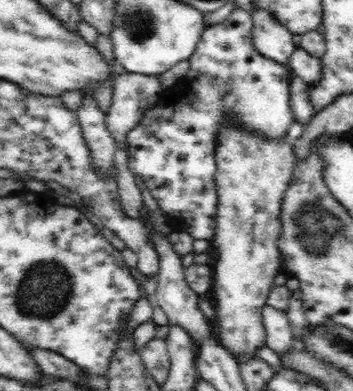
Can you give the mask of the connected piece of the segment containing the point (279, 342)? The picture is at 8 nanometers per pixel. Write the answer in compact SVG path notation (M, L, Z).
M263 305L263 326L265 326L265 341L267 347L270 347L277 355L285 355L287 351L291 351L297 344L293 340L293 329L287 318L287 314L278 309L273 309L270 305Z

